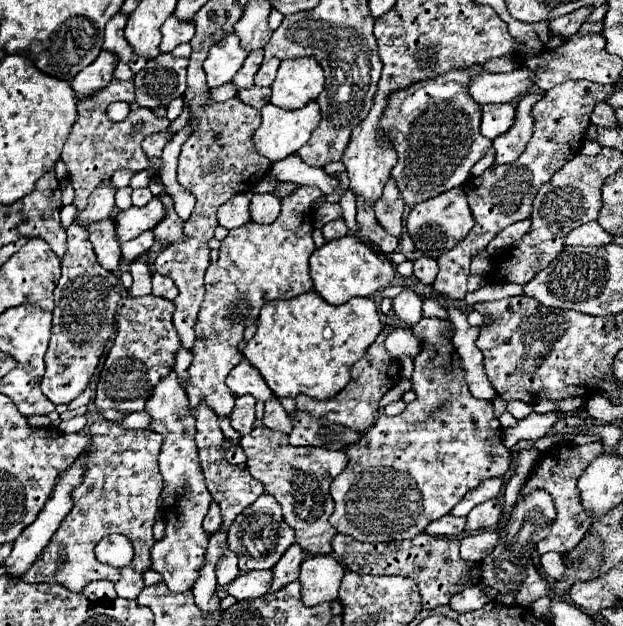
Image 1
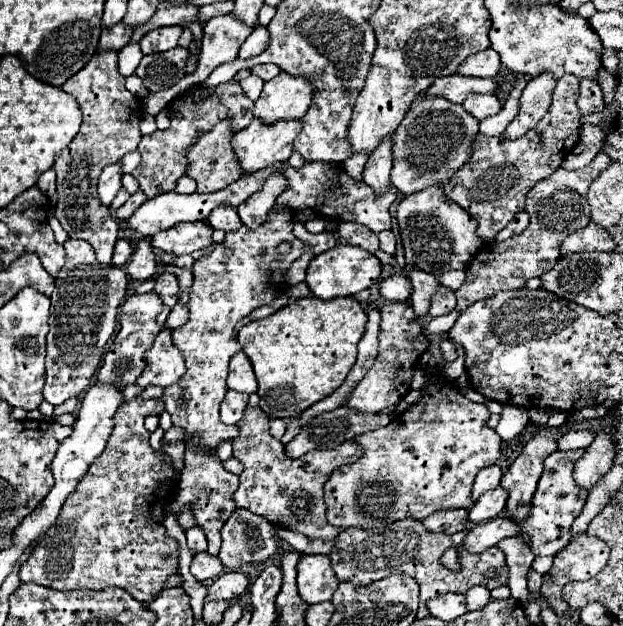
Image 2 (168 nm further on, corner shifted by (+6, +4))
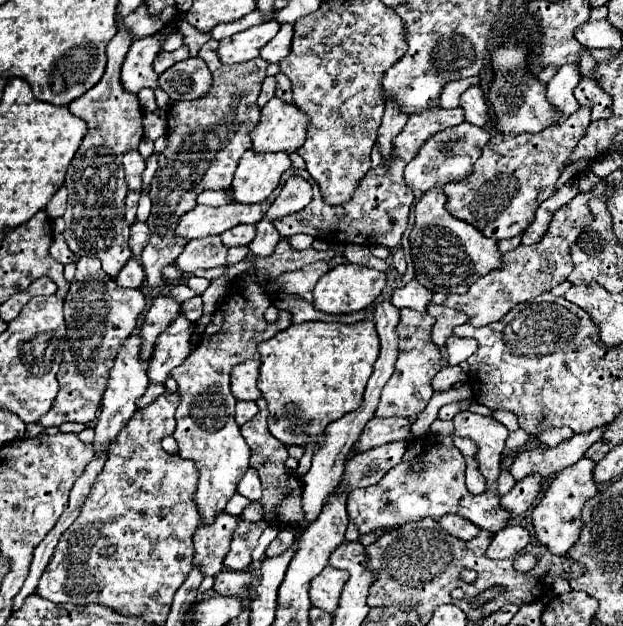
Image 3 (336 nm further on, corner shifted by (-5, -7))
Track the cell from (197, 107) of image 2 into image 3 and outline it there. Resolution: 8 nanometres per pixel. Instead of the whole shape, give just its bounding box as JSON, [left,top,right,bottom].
[141,39,267,297]

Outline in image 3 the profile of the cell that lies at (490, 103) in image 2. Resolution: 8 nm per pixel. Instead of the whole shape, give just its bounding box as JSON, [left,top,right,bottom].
[459,85,489,127]

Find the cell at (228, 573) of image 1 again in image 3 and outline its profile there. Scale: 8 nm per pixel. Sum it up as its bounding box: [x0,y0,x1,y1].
[193,513,239,577]

